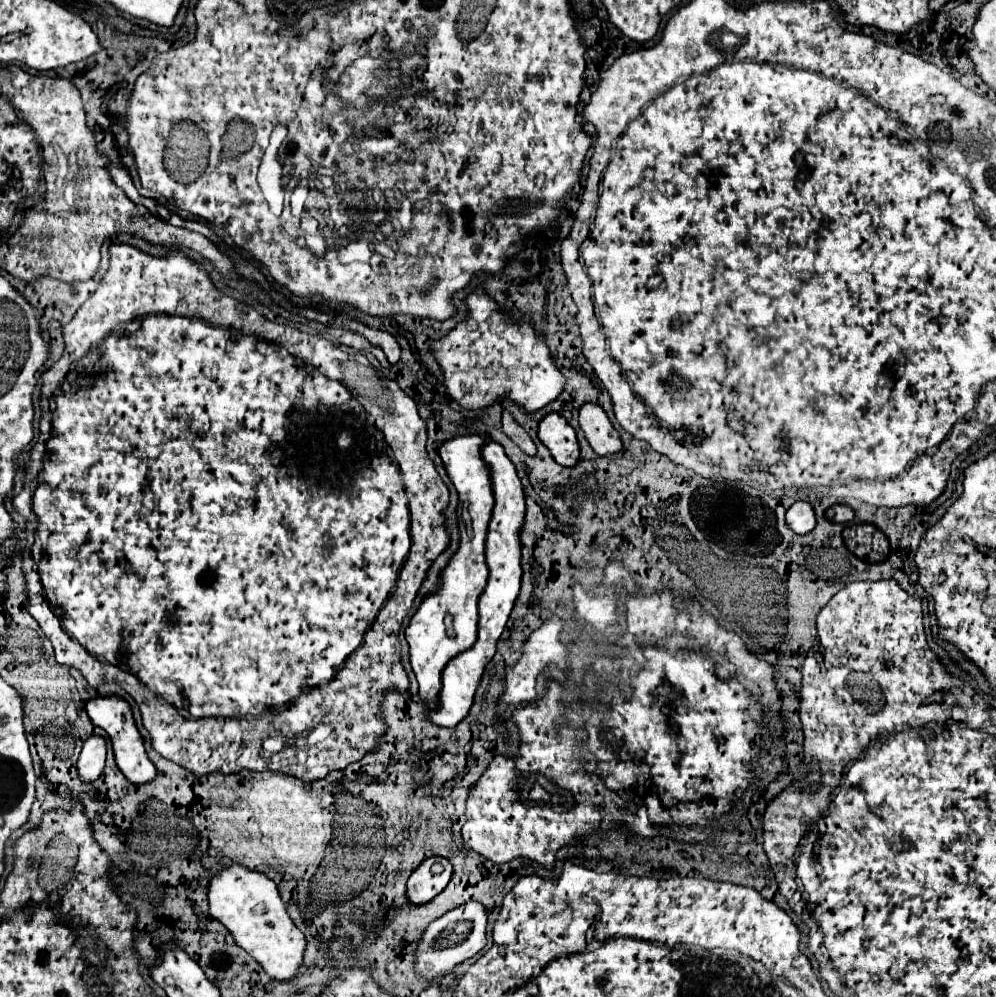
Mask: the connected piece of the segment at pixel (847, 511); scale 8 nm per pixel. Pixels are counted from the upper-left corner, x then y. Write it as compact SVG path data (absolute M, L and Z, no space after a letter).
M832 506L826 510L826 518L830 522L850 522L854 518L854 512L848 506Z

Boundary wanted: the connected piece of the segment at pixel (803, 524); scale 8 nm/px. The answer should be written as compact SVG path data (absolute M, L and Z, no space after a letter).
M794 502L786 512L786 524L796 534L808 534L816 526L812 506L808 502Z

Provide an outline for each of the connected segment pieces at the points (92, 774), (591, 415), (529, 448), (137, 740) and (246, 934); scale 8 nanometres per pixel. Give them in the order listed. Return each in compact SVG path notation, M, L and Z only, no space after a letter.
M88 736L80 758L78 758L78 774L82 780L92 782L96 780L102 770L104 770L104 762L106 762L106 742L102 736Z
M586 402L580 408L580 428L584 430L586 440L590 442L592 450L598 456L608 456L608 454L620 452L620 448L622 448L620 434L612 426L612 422L606 416L606 412L602 410L602 406L598 406L594 402Z
M508 410L502 412L502 432L504 432L508 438L512 438L512 440L522 448L522 452L526 452L526 454L530 454L530 456L536 454L534 442L530 440L530 436L526 434L526 430L512 418L512 414L510 414Z
M98 696L98 698L90 698L86 702L86 712L92 720L94 726L100 726L108 732L110 740L112 740L112 748L114 748L114 756L116 756L116 764L122 770L122 774L134 782L134 784L146 784L152 782L152 778L156 778L156 766L150 762L150 758L146 756L144 750L144 740L136 728L134 716L132 716L132 708L130 704L120 698L120 696Z
M232 862L210 878L208 902L212 918L220 920L230 930L236 944L242 946L268 972L270 978L290 980L298 974L306 938L290 920L276 884L266 874Z

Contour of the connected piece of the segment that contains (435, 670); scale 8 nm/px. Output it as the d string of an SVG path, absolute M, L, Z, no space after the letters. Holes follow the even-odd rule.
M466 434L466 436L450 438L448 442L444 442L444 448L438 450L460 498L460 504L456 508L460 546L452 554L446 568L440 572L438 590L422 600L420 608L410 620L410 626L406 628L406 640L410 644L410 664L420 684L420 698L426 702L426 706L436 706L436 696L440 692L440 672L446 666L446 662L456 654L468 650L476 642L478 596L484 592L488 580L488 566L484 560L484 540L486 540L486 528L494 506L490 474L480 456L482 444L484 440L478 434ZM446 612L450 612L454 618L452 636L448 634L448 628L444 624Z

